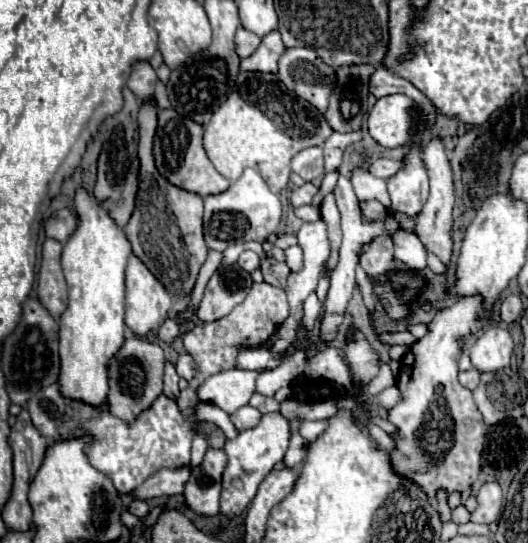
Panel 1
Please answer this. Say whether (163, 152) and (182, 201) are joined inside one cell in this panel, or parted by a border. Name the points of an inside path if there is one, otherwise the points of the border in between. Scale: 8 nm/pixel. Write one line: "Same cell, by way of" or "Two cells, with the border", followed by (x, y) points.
Two cells, with the border (157, 126), (153, 139), (153, 155), (159, 173), (169, 183), (172, 183), (172, 186), (180, 187), (182, 190), (192, 194), (199, 194), (203, 199)

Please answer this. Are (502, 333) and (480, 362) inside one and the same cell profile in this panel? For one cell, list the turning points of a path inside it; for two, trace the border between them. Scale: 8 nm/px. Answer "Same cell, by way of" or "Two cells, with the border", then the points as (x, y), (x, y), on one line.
Same cell, by way of (489, 363)

